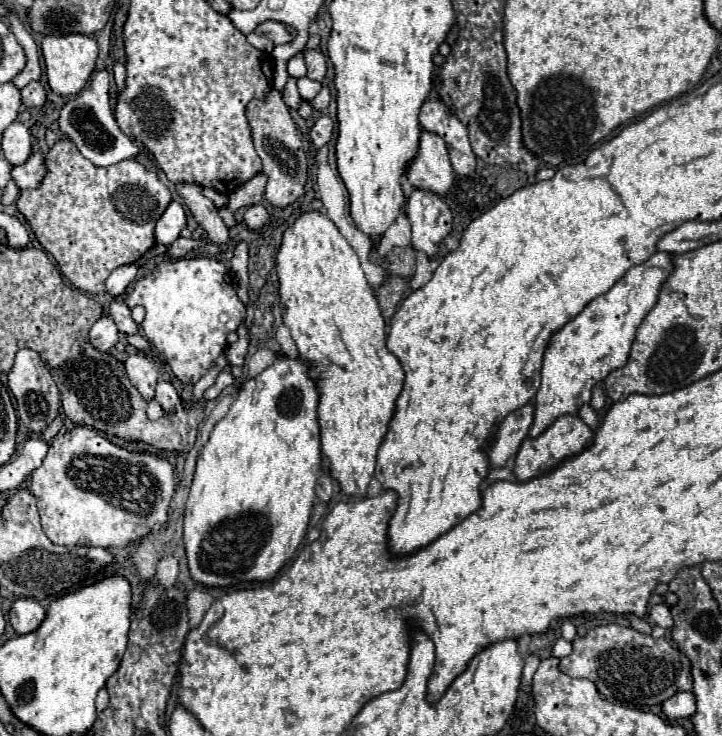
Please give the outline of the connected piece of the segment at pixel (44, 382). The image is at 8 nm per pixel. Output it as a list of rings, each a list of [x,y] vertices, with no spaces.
[[[20,349],[16,353],[14,367],[8,373],[8,387],[12,389],[12,393],[16,397],[16,403],[18,403],[16,411],[18,411],[20,421],[24,423],[24,427],[28,427],[28,431],[40,435],[44,431],[44,427],[48,427],[54,421],[54,417],[58,415],[60,393],[58,393],[58,387],[56,387],[52,375],[48,373],[44,361],[40,359],[40,355],[36,351]]]

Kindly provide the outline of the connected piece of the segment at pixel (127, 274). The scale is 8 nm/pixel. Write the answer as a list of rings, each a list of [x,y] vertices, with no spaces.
[[[122,265],[114,269],[106,279],[106,291],[112,297],[120,297],[128,289],[128,285],[132,285],[132,281],[136,279],[136,273],[138,273],[136,265]]]

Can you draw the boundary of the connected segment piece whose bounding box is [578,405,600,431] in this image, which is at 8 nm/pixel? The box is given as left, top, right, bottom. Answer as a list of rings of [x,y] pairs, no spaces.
[[[584,405],[580,411],[578,411],[578,415],[580,415],[580,419],[592,429],[592,431],[596,431],[598,427],[600,427],[600,421],[598,421],[598,415],[590,409],[590,405]]]

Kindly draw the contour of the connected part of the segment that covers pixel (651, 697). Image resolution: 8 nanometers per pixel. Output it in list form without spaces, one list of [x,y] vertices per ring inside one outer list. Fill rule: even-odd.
[[[618,623],[592,627],[584,637],[572,641],[572,653],[560,659],[558,669],[570,677],[590,679],[608,701],[628,707],[644,705],[644,697],[646,705],[660,705],[674,693],[692,689],[690,667],[682,667],[682,655],[674,645],[664,637],[654,639]]]

